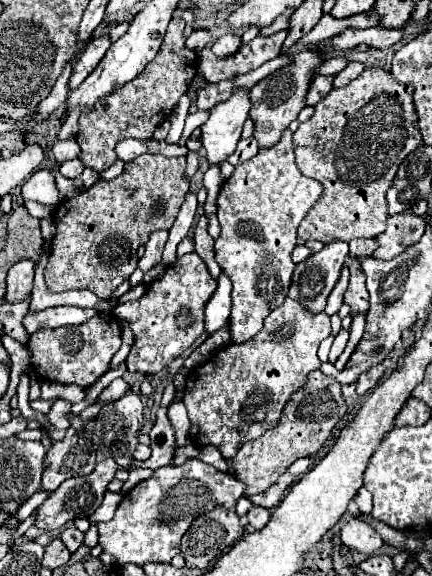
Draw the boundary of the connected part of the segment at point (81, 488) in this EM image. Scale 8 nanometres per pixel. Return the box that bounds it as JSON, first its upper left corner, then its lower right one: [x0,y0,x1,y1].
[35,460,123,532]

